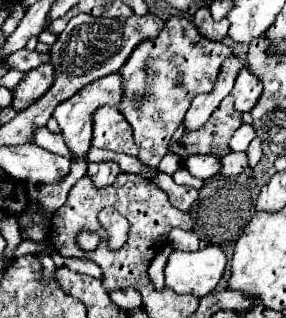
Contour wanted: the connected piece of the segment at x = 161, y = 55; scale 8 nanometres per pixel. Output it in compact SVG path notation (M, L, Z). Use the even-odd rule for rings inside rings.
M169 18L155 40L139 44L133 50L125 68L121 68L121 76L125 80L125 100L121 100L119 112L133 128L139 160L143 164L151 168L159 166L167 154L169 140L175 128L183 122L193 98L201 92L213 90L225 56L233 56L233 52L221 42L211 42L205 40L205 36L199 36L189 18L185 18L185 30L183 18Z

